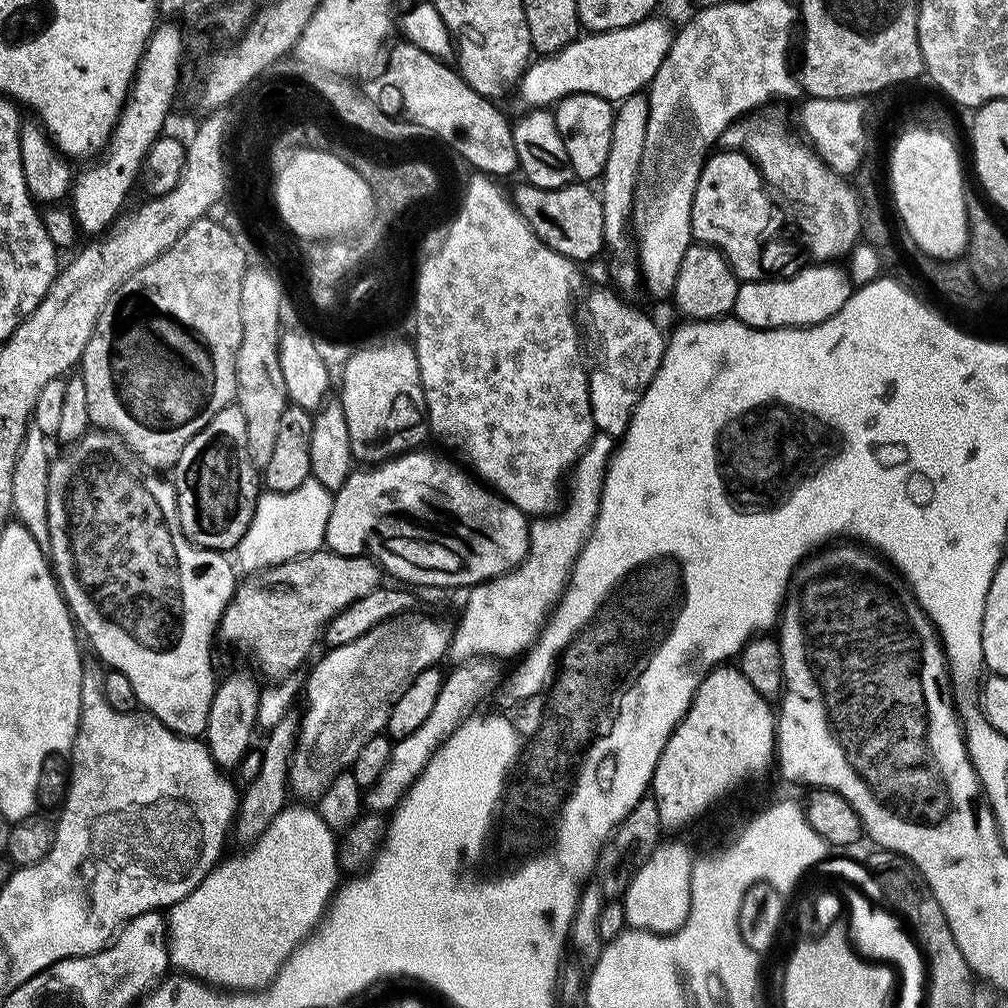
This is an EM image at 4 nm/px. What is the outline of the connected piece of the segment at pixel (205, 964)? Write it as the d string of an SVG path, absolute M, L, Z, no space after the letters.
M285 806L241 856L221 859L186 899L167 909L168 959L173 969L220 990L259 990L280 973L289 954L317 931L342 880L338 840L315 807L292 807Z

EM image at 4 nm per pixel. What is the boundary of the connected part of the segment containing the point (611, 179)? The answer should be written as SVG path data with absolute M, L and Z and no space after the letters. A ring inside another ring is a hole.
M647 95L628 96L615 105L610 158L606 158L604 174L598 184L598 195L604 207L604 243L607 251L612 251L612 280L621 293L632 292L636 287L639 289L642 284L638 260L634 255L633 245L632 248L628 245L628 236L630 240L632 203L636 197L636 180L640 176L647 121Z

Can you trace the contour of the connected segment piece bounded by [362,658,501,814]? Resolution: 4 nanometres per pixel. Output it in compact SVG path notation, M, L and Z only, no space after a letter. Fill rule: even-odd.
M472 658L461 668L456 668L452 673L444 676L444 685L438 694L438 702L434 702L434 710L430 710L430 718L414 730L406 738L395 741L392 746L392 753L382 770L382 774L377 778L376 783L363 793L362 804L369 813L388 814L392 809L404 799L408 792L408 787L420 777L420 771L428 765L428 759L436 753L440 746L440 741L444 740L457 724L473 711L472 708L488 692L488 687L499 681L500 668L495 659L492 658Z

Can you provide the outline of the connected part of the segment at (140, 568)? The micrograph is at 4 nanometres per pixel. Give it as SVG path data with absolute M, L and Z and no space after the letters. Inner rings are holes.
M89 430L85 432L81 440L67 445L63 451L64 453L57 460L55 457L48 465L48 489L46 490L48 542L46 546L50 551L50 563L54 569L56 582L60 586L60 593L64 595L64 603L67 604L83 639L85 641L88 639L92 643L93 650L97 652L93 653L108 668L118 670L122 674L126 674L126 678L130 678L130 683L134 686L136 703L143 711L158 718L166 727L174 730L180 736L203 737L206 730L206 718L210 714L210 702L214 698L218 683L218 675L216 676L215 670L212 669L212 640L214 644L214 637L217 635L222 614L236 593L237 569L231 559L227 560L229 557L225 553L200 548L189 542L178 518L175 483L171 479L163 480L160 477L163 475L159 471L145 466L116 433Z

